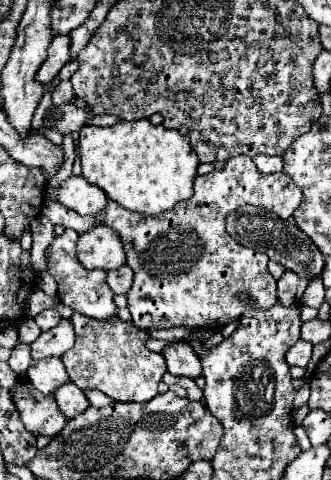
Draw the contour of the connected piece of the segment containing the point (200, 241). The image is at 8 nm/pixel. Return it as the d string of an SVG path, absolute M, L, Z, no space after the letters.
M246 155L228 159L224 169L196 177L194 195L166 213L142 215L110 201L102 223L120 235L126 263L134 271L134 285L126 295L132 323L146 331L178 325L192 329L222 327L236 321L244 311L238 301L240 293L252 295L260 307L272 307L276 279L268 273L268 255L228 237L224 219L234 207L250 204L287 220L300 201L302 191L286 173L262 175Z

